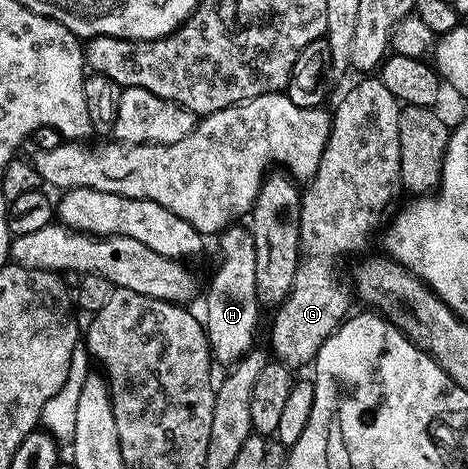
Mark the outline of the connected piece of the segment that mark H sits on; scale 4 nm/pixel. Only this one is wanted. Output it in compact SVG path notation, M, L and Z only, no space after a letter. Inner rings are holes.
M231 225L221 232L218 243L218 268L206 291L204 326L210 342L213 362L233 365L239 363L255 346L260 304L256 293L256 249L254 236L245 226Z

